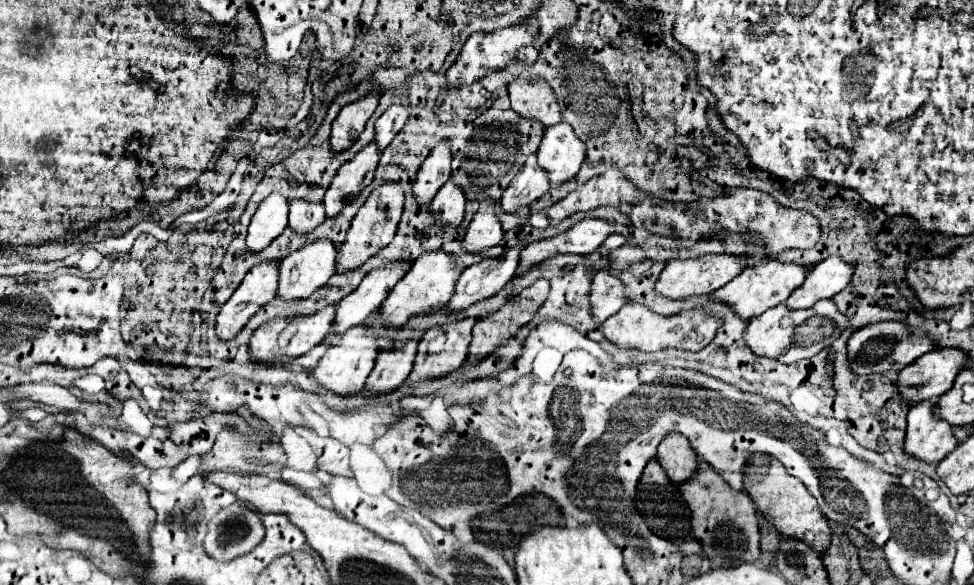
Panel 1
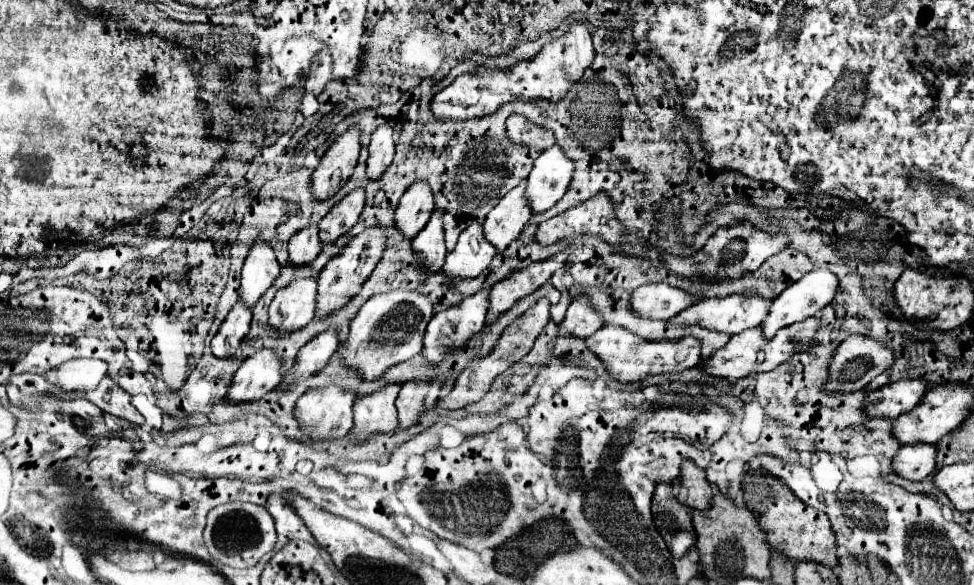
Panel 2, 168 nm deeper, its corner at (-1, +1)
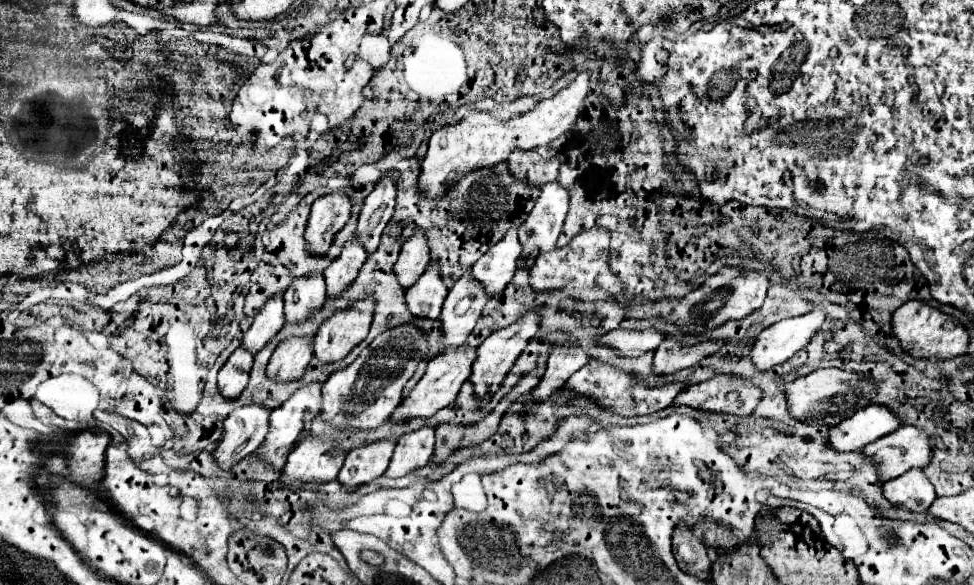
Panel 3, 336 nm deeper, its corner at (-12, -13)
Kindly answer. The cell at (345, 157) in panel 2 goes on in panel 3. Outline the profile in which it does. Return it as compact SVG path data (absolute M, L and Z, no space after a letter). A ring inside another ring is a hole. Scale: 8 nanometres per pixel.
M337 190L317 198L311 206L309 224L305 230L307 250L315 254L325 254L333 236L347 224L351 212L351 198Z

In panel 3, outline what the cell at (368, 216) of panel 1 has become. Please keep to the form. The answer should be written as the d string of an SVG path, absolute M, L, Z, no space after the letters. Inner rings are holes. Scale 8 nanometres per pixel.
M361 298L349 308L335 310L333 316L321 322L315 334L315 356L321 362L335 362L345 358L353 346L367 338L373 310L373 298Z

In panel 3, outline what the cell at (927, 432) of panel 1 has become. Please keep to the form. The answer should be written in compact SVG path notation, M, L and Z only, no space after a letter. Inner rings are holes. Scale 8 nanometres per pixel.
M911 468L909 472L887 480L883 484L883 494L891 504L913 512L925 512L937 498L923 468Z

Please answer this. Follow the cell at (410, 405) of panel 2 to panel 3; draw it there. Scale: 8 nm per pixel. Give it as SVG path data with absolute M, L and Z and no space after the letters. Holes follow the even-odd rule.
M423 426L421 430L403 434L397 442L395 454L385 474L391 478L397 478L425 466L433 456L433 446L435 446L433 438L435 438L435 428L431 426Z

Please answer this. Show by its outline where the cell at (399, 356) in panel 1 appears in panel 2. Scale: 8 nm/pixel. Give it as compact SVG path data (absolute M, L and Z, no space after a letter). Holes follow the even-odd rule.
M388 384L380 392L368 394L354 404L354 428L352 428L352 440L356 444L376 436L394 432L398 428L398 416L394 400L398 396L400 386Z

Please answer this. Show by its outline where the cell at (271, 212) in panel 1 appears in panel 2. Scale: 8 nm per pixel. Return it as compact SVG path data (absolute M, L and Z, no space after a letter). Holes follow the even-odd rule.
M256 240L242 268L240 300L248 308L254 308L260 296L274 284L278 274L280 274L280 266L272 248L264 240Z

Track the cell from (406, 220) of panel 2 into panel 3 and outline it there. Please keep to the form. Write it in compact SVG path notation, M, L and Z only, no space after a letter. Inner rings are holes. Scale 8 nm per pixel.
M417 228L413 232L413 236L409 236L409 240L405 240L399 260L395 264L395 274L399 278L399 284L403 288L413 286L419 276L425 272L427 264L429 264L429 240L425 236L425 232L421 232L421 228Z

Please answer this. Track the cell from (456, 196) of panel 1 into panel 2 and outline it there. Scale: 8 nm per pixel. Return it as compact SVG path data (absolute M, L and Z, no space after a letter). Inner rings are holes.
M438 210L432 212L430 222L424 226L424 230L412 240L412 252L418 266L426 266L434 274L442 268L446 258L446 246L444 246L444 230L442 230L442 214Z

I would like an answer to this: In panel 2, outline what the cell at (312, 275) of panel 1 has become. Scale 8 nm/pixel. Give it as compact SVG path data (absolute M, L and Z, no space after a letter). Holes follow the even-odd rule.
M316 278L296 280L288 288L276 292L270 304L268 326L278 334L292 334L302 330L314 318Z

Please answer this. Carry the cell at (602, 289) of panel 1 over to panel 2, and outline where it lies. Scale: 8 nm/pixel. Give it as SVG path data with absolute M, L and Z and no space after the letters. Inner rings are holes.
M578 296L568 306L568 312L566 312L564 320L558 326L558 334L576 336L576 338L588 338L596 330L600 330L602 326L604 326L604 322L598 316L598 312L592 308L590 298Z

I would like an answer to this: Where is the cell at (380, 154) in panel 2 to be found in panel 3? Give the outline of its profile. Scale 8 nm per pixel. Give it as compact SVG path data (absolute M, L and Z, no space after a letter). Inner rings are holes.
M383 176L375 184L373 192L365 198L365 204L363 204L363 210L359 214L359 224L357 224L355 234L359 236L359 240L363 242L367 252L377 250L377 246L379 246L381 232L383 232L383 228L387 226L387 222L393 216L395 194L397 194L395 180L391 176Z

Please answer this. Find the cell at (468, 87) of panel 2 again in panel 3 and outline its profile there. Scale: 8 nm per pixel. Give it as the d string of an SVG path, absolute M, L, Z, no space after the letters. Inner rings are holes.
M579 72L575 80L569 82L569 86L561 88L555 96L537 102L525 114L513 116L509 120L501 120L491 112L469 112L469 116L463 118L461 122L447 124L435 130L431 134L429 150L421 166L419 190L429 198L435 198L445 192L447 184L457 182L463 174L481 166L493 166L497 162L505 162L515 148L521 150L539 148L563 136L567 130L571 130L571 126L577 122L577 118L583 112L585 100L589 96L589 82L591 82L591 72Z

